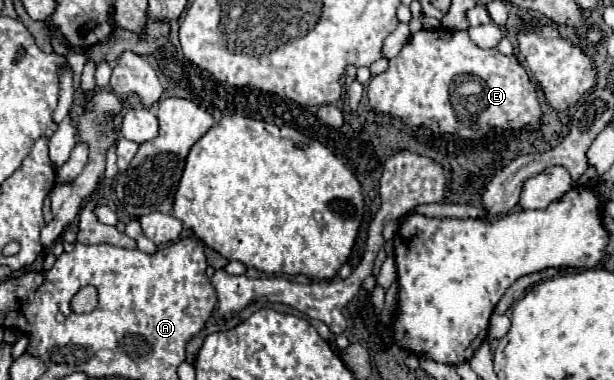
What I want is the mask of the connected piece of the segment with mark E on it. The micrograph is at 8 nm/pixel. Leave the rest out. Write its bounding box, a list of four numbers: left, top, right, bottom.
[367,27,541,139]

